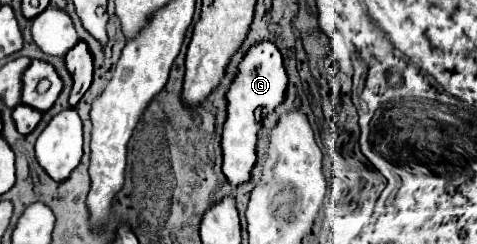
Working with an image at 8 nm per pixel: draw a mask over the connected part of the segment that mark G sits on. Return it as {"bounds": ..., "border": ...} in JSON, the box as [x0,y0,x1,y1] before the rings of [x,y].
{"bounds":[220,41,288,185],"border":[[[270,41],[252,43],[252,47],[238,65],[236,77],[232,79],[226,91],[226,123],[222,127],[220,143],[224,153],[222,171],[232,185],[240,185],[250,179],[250,171],[256,163],[256,143],[262,127],[260,121],[266,113],[270,113],[278,105],[278,99],[284,99],[286,83],[288,77],[278,47]]]}

